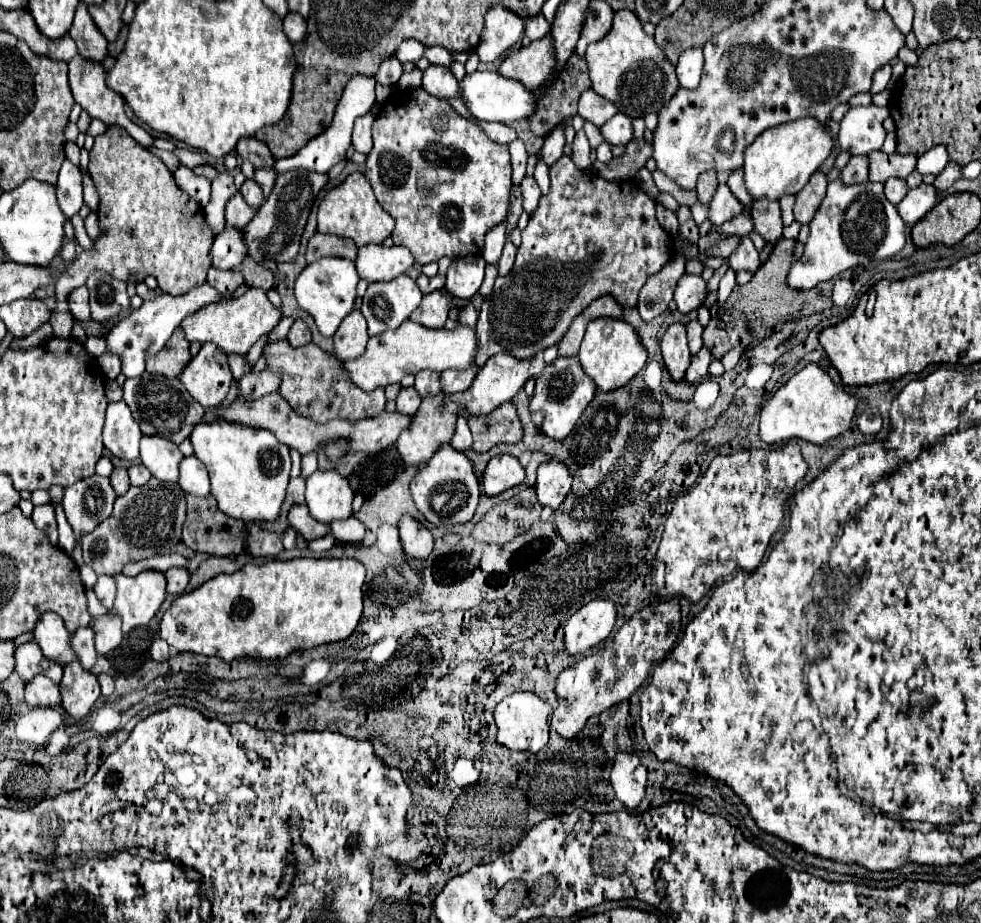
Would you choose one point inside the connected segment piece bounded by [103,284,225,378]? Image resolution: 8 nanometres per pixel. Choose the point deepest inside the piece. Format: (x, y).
(143, 333)

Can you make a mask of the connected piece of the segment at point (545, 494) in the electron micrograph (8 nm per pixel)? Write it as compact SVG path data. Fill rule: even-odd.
M549 460L539 466L535 492L541 506L557 510L569 490L571 490L571 474L563 462Z

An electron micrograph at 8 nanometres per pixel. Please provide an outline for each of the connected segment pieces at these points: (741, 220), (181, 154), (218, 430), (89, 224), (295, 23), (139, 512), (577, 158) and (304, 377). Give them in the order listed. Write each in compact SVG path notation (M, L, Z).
M741 214L739 218L735 220L729 220L721 226L715 228L719 234L725 234L725 236L731 236L731 234L739 234L739 236L749 236L751 234L751 216L745 216Z
M175 148L173 150L175 156L179 158L179 164L181 166L187 166L187 168L195 168L195 166L201 166L201 164L207 164L207 160L201 156L201 152L197 150L191 150L191 148Z
M213 420L195 426L191 432L191 444L195 456L209 470L211 496L215 496L223 514L243 522L273 522L279 516L289 482L291 458L289 448L271 432L229 420Z
M92 211L85 218L85 230L87 230L87 234L89 234L91 240L97 240L99 238L99 218L96 212Z
M289 12L283 20L283 30L291 42L301 42L307 36L307 20L295 12Z
M151 478L141 488L129 488L127 494L117 496L113 514L103 520L93 532L81 536L83 560L97 576L117 576L129 562L145 560L151 556L171 554L171 548L181 542L181 530L187 514L185 492L177 482L161 482Z
M583 129L577 132L577 136L575 136L575 140L573 140L571 146L573 146L571 160L577 166L577 170L589 170L592 167L590 144Z
M287 340L267 342L263 346L263 358L267 362L267 368L271 368L281 378L277 394L285 398L299 416L311 418L317 424L327 424L337 418L355 424L359 420L375 418L385 410L383 388L363 392L359 386L349 382L347 372L341 370L341 360L327 354L315 344L293 348Z

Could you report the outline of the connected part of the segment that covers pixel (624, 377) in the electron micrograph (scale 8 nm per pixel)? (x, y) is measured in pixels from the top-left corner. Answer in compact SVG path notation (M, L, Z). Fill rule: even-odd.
M597 318L587 326L585 338L581 342L579 360L587 376L591 376L597 384L597 388L603 392L611 392L625 386L645 366L647 352L631 324L615 318Z

